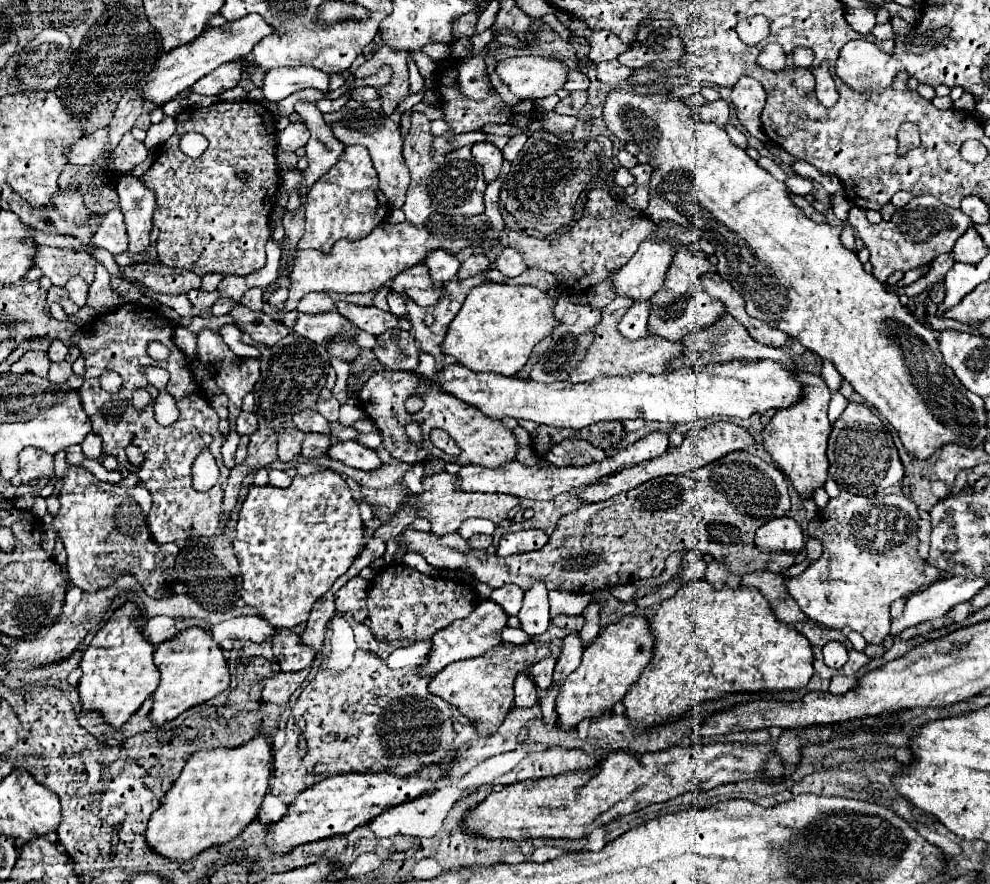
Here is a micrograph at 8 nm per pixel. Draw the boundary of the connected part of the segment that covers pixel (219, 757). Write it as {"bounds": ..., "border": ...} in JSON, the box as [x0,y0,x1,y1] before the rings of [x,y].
{"bounds":[145,735,271,861],"border":[[[257,735],[247,745],[235,749],[211,749],[211,751],[197,751],[185,763],[179,779],[167,791],[161,807],[151,815],[145,841],[147,845],[169,861],[191,861],[201,851],[223,845],[233,841],[243,833],[243,829],[257,817],[257,811],[267,795],[267,779],[271,775],[271,747],[265,735]]]}

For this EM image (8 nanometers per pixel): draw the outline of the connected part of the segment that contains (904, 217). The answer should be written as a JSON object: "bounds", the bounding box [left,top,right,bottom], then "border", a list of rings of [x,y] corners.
{"bounds":[847,195,973,283],"border":[[[931,195],[913,197],[907,207],[895,211],[891,221],[881,221],[873,225],[867,221],[865,211],[857,207],[851,207],[847,221],[859,233],[865,247],[871,251],[873,275],[883,283],[895,271],[905,273],[909,269],[917,269],[935,261],[943,253],[949,253],[951,245],[955,245],[955,241],[969,229],[969,225],[973,225],[963,211],[949,209]]]}

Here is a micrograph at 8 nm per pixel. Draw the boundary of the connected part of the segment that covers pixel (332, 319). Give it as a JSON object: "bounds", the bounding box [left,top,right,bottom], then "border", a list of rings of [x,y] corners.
{"bounds":[293,311,359,343],"border":[[[337,311],[319,313],[319,315],[301,315],[297,317],[297,323],[293,325],[293,331],[299,337],[311,339],[313,343],[327,343],[331,337],[337,337],[341,333],[359,335],[359,329],[355,329],[343,315]]]}

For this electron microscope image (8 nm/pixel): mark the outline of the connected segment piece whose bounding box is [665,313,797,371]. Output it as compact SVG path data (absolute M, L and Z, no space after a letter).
M725 313L713 325L707 325L703 329L697 329L693 333L685 335L681 339L681 345L685 347L681 357L669 361L665 371L709 365L709 363L725 363L725 361L733 361L733 359L773 359L773 361L789 361L789 365L797 365L797 357L791 355L787 349L769 349L765 345L757 345L757 341L753 341L749 337L749 333L745 333L745 327L741 323L737 323L733 317L729 317L729 313Z

